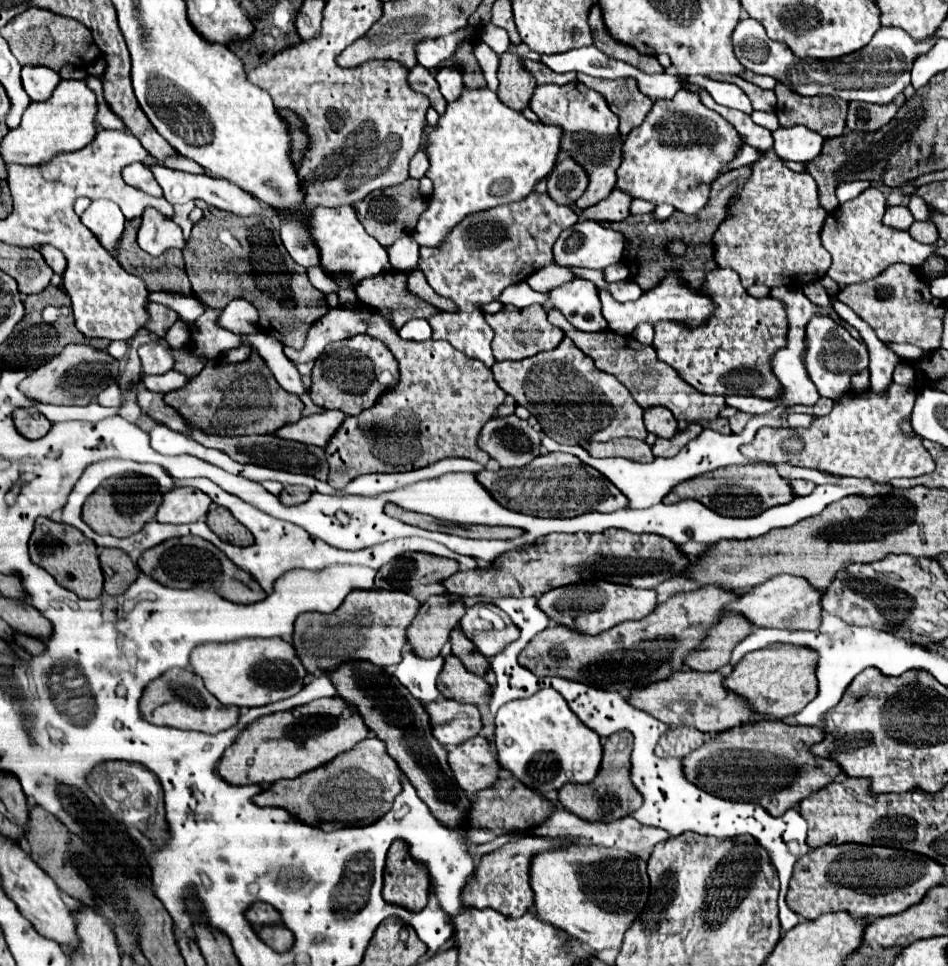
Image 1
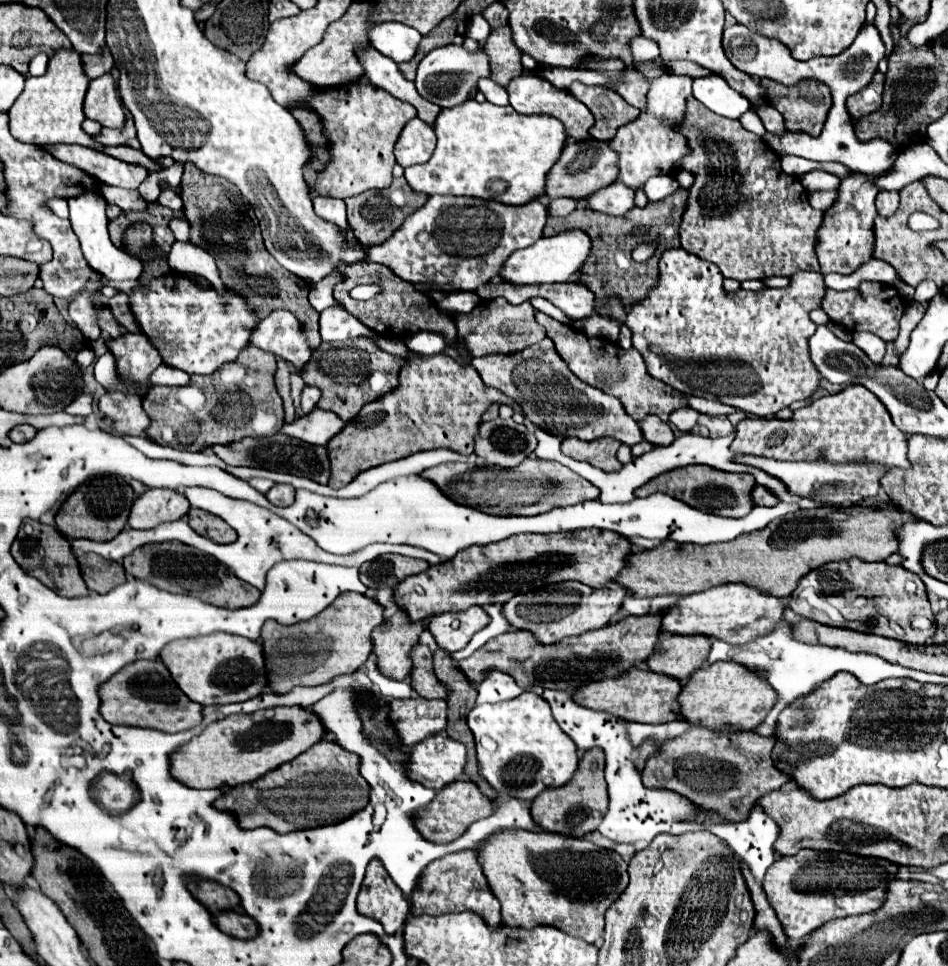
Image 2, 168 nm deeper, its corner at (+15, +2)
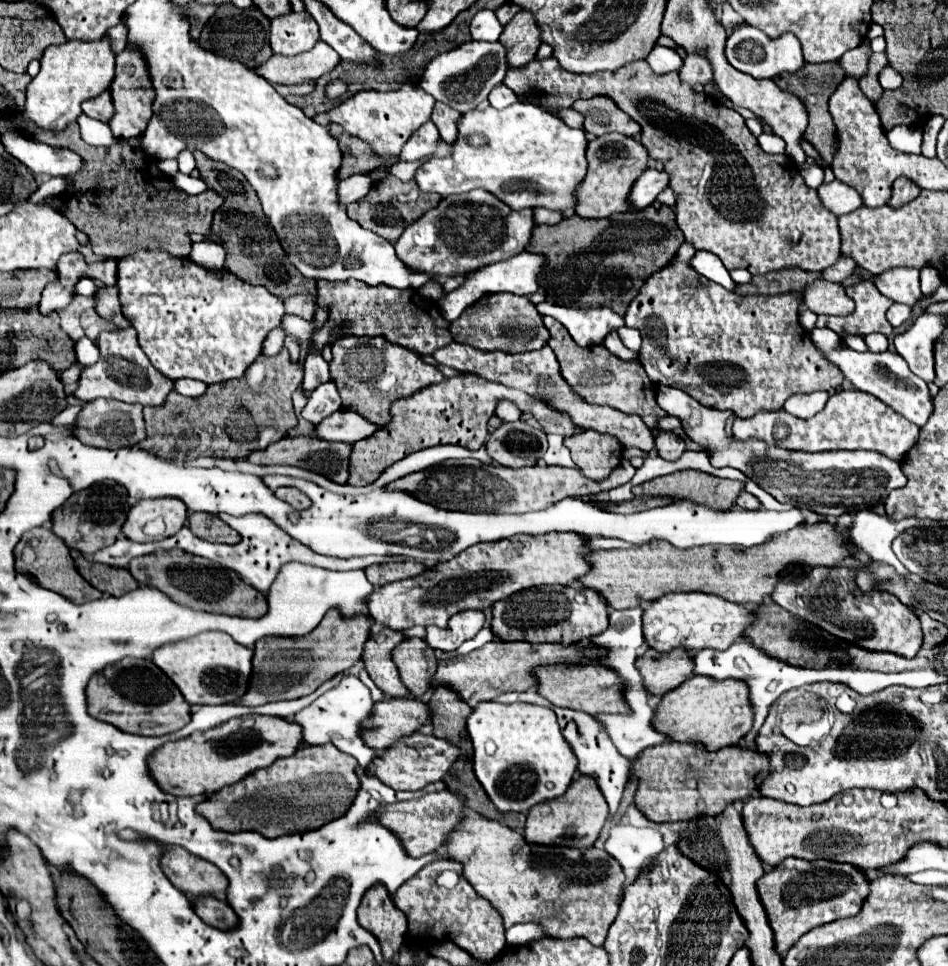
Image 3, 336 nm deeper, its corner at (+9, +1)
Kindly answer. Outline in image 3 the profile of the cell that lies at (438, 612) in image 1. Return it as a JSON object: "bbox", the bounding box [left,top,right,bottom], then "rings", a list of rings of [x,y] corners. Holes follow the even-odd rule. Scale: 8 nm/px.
{"bbox":[362,628,408,698],"rings":[[[382,628],[382,632],[378,636],[374,636],[366,642],[366,650],[362,656],[366,670],[368,670],[370,678],[376,682],[376,686],[394,698],[402,698],[408,694],[408,688],[400,680],[398,666],[392,660],[392,650],[402,640],[406,640],[404,632],[398,632],[392,628]]]}

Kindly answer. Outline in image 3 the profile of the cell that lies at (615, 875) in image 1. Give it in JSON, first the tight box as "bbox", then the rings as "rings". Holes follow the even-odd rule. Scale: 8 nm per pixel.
{"bbox":[446,814,624,946],"rings":[[[464,814],[462,824],[446,842],[448,856],[464,864],[464,878],[474,886],[474,890],[490,900],[504,918],[504,926],[510,928],[514,924],[534,922],[544,928],[548,936],[554,938],[588,938],[594,946],[602,946],[608,928],[618,914],[618,902],[624,888],[624,872],[622,866],[606,852],[598,848],[568,848],[568,846],[540,846],[526,842],[522,834],[510,830],[508,826],[488,820],[488,818],[470,818]]]}

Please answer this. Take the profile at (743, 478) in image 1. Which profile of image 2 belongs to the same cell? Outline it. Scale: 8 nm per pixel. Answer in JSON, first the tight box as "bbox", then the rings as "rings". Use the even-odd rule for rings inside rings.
{"bbox":[636,465,754,517],"rings":[[[688,465],[684,469],[672,469],[672,473],[662,473],[660,477],[648,481],[640,489],[636,489],[636,497],[648,497],[656,491],[662,491],[706,513],[714,513],[722,517],[744,517],[752,509],[752,499],[750,499],[752,487],[754,487],[752,475],[734,475],[734,473],[716,471],[706,465]]]}

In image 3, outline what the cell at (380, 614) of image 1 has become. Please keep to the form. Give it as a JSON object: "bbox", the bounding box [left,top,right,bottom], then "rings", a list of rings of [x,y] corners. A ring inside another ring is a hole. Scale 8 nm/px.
{"bbox":[240,608,370,706],"rings":[[[332,608],[322,618],[322,622],[306,636],[298,638],[266,636],[258,640],[254,648],[254,674],[250,678],[250,690],[246,692],[246,698],[240,700],[240,704],[258,706],[276,700],[302,698],[314,692],[326,680],[352,668],[362,658],[364,644],[368,638],[370,638],[370,618],[366,614],[344,618],[336,608]]]}

